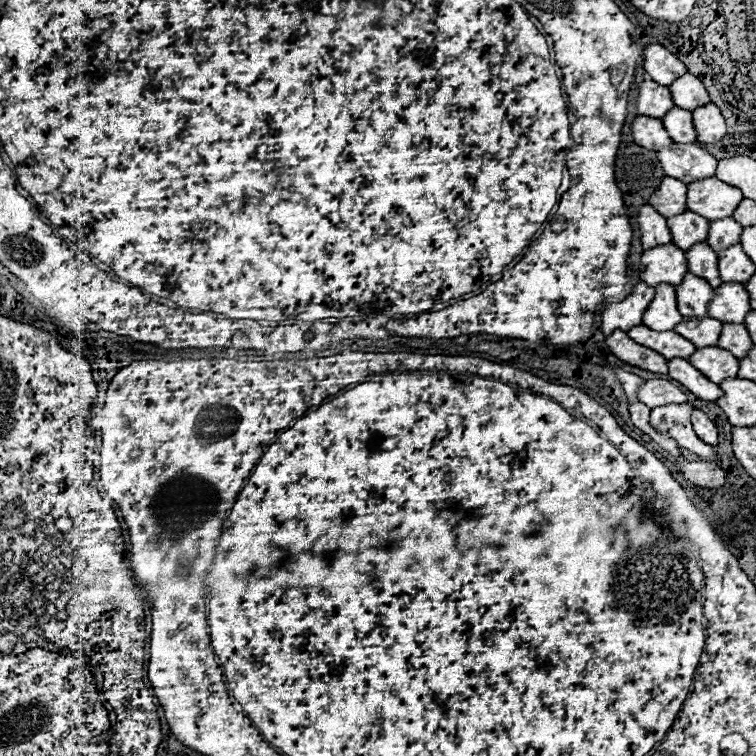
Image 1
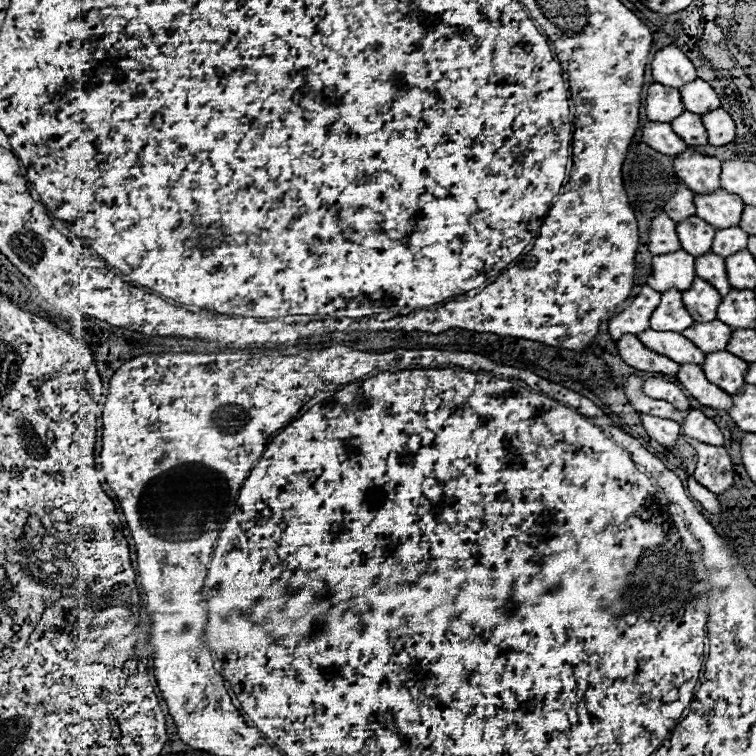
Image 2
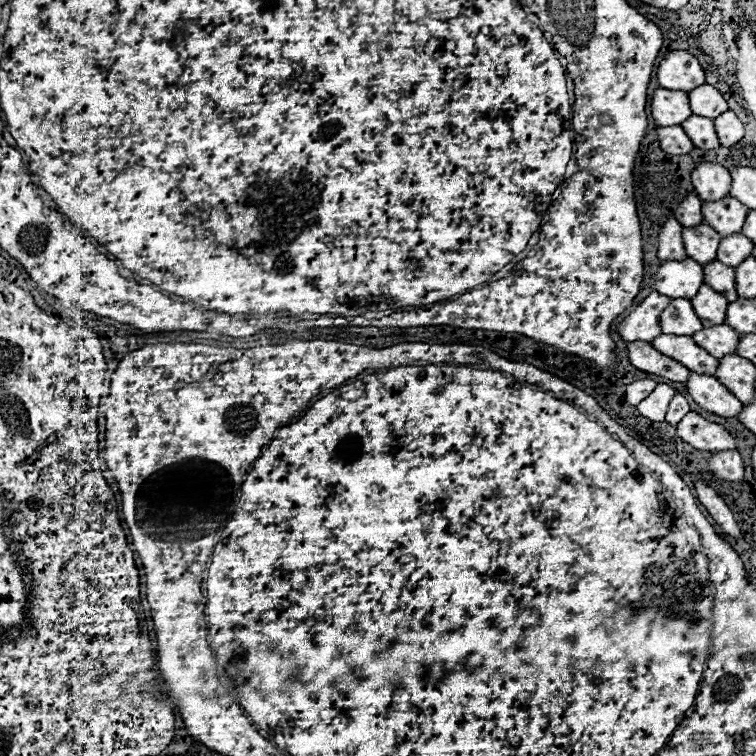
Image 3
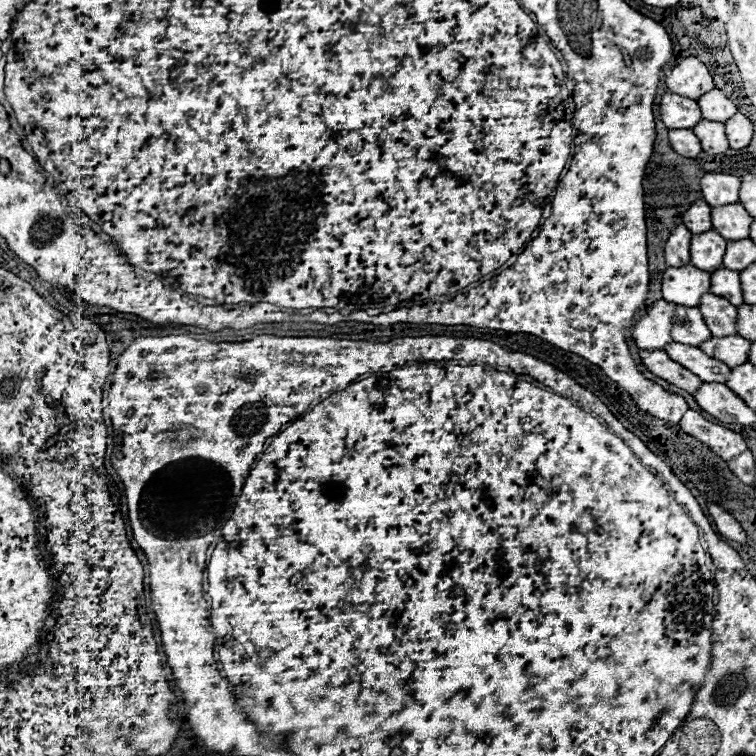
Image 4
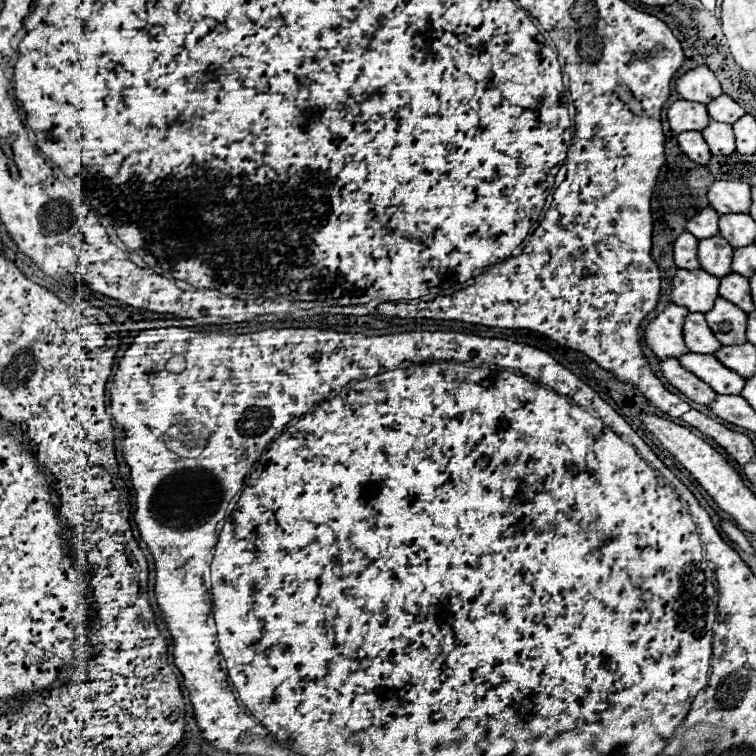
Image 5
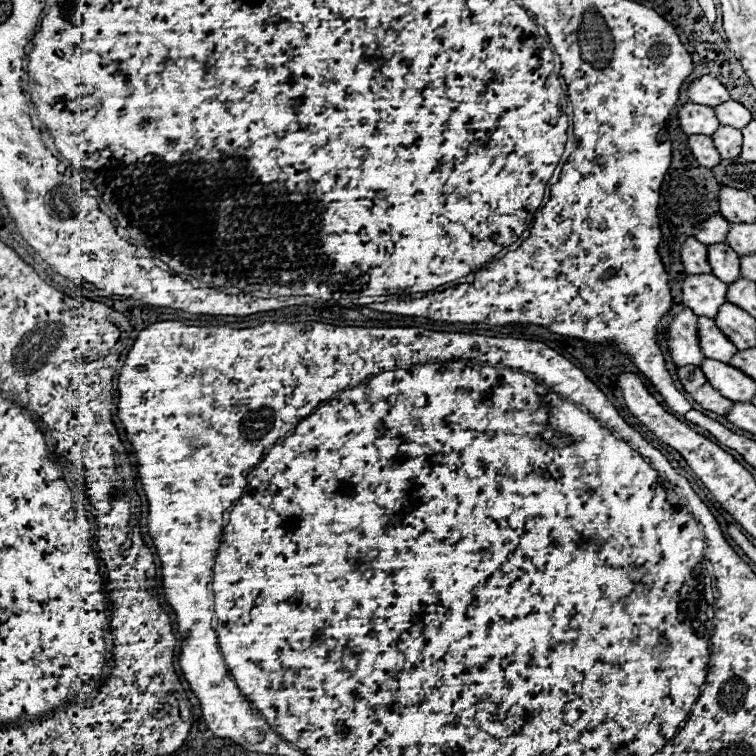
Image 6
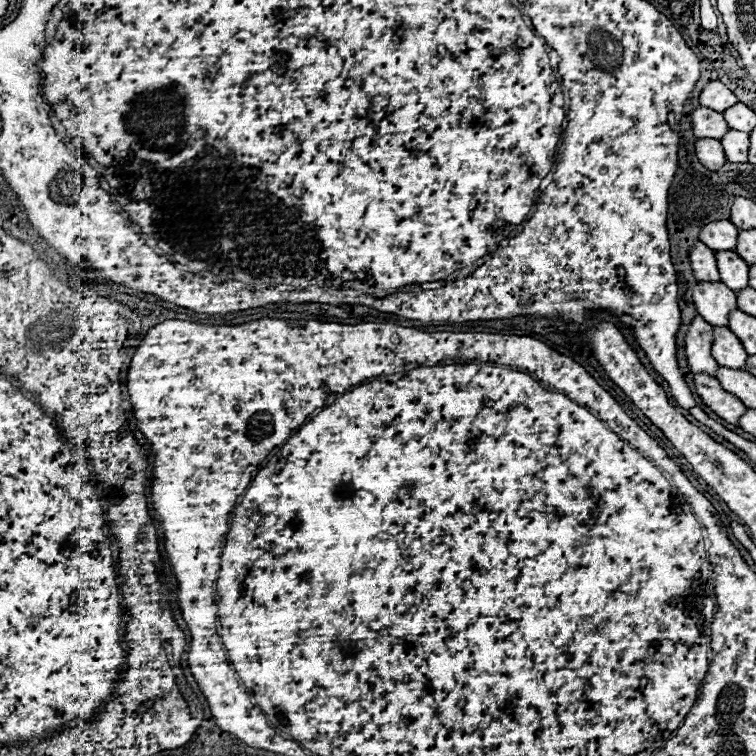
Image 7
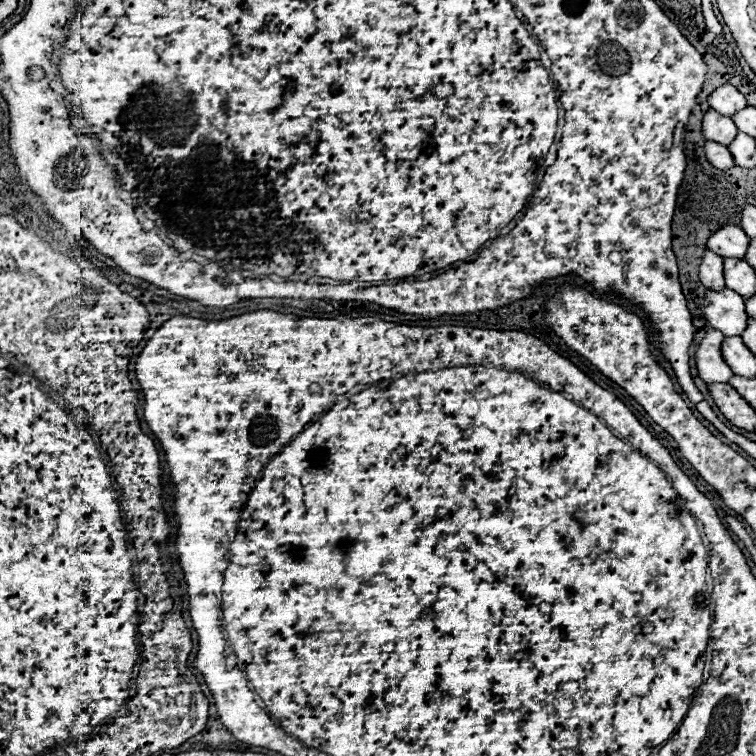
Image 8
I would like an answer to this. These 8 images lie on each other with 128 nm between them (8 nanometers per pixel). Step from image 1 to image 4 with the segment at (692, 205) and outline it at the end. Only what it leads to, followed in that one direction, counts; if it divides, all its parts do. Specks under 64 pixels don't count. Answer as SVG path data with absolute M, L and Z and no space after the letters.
M740 204L712 208L714 230L726 240L746 240L750 238L750 214L742 210Z

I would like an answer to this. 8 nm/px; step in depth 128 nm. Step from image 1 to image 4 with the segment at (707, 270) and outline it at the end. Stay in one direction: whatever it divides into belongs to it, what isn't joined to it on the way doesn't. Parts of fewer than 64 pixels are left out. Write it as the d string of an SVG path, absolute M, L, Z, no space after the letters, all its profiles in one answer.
M720 268L716 272L712 272L712 288L714 294L728 298L734 306L742 306L744 298L742 298L742 288L740 288L740 274L738 272L730 272L726 268Z

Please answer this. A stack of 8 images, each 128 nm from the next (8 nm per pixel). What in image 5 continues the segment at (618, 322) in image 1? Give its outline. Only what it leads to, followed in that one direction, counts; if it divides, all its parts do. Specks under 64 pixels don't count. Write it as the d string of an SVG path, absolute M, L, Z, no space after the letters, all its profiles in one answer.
M666 306L666 310L652 320L644 330L644 340L648 348L660 358L678 358L682 354L688 354L688 346L684 344L684 318L688 316L688 310L682 310L682 306Z

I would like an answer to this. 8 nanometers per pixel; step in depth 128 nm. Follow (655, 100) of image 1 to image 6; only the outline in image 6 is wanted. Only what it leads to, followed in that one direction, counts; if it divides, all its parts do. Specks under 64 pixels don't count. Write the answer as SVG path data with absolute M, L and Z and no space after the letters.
M692 102L678 108L678 122L688 136L690 134L712 136L720 126L720 122L710 106L692 104Z

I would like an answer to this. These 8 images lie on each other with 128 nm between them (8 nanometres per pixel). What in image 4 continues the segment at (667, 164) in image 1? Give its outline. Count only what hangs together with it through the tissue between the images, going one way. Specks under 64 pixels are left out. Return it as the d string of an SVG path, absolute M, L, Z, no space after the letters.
M708 172L702 182L702 196L710 206L728 206L738 202L738 192L742 186L742 180L730 174L714 174Z

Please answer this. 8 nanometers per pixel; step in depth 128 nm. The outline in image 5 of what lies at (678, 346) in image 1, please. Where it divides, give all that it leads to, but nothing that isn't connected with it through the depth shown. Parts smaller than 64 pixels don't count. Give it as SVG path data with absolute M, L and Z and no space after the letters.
M684 354L680 356L682 366L696 374L700 380L710 384L716 394L734 394L738 396L744 390L744 378L740 374L734 374L734 370L726 370L714 356L708 354Z

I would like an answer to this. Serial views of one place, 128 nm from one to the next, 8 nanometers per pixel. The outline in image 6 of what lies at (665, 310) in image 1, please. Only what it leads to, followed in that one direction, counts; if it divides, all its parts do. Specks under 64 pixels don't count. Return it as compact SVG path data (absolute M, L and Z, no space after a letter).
M698 318L698 330L700 330L700 346L706 358L720 360L720 362L730 362L730 358L738 352L738 348L714 326L710 318Z

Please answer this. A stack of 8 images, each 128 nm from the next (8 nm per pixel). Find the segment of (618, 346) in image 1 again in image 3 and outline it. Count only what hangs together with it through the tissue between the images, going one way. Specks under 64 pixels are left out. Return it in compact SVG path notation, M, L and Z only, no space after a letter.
M630 342L628 344L628 358L638 370L668 378L672 382L686 384L690 378L690 370L686 366L660 354L658 350L654 350L654 346L650 346L646 342Z

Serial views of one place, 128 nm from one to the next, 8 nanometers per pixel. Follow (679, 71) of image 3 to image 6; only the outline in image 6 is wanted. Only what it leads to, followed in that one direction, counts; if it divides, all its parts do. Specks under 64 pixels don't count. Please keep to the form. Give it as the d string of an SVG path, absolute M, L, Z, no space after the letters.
M702 76L698 80L694 80L688 88L688 98L694 104L704 104L704 106L718 106L722 102L730 100L728 90L720 84L718 78L712 76Z

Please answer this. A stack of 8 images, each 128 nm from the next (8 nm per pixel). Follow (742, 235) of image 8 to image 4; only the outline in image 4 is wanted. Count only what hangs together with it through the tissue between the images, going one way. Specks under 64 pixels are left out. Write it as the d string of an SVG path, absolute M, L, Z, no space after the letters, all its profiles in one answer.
M696 200L686 214L682 216L684 226L692 232L692 234L704 234L710 230L710 210L712 206L708 206L704 200Z

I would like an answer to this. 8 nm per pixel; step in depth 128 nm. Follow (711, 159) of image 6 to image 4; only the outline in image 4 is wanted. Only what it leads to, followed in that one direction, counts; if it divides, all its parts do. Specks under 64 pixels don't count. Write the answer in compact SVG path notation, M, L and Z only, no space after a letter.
M686 128L670 130L670 132L668 132L668 138L670 138L672 148L674 148L680 156L698 158L698 154L702 152L702 146L700 146L698 138L692 134L692 130L686 130Z

